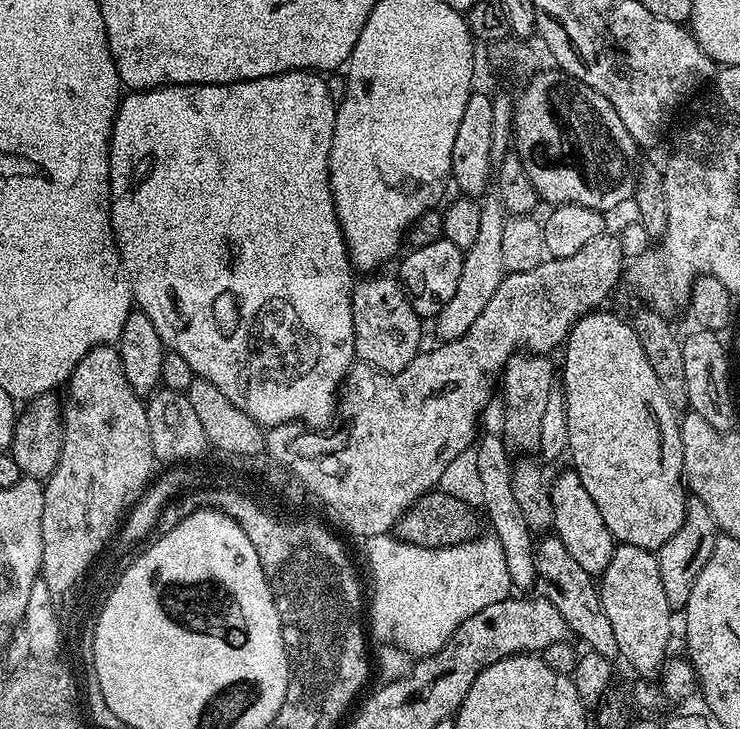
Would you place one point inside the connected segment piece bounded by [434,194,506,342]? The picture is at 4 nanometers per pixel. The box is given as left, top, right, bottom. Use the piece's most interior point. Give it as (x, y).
(483, 271)

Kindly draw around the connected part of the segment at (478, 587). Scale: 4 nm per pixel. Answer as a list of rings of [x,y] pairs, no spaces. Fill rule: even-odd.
[[[392,534],[387,536],[370,536],[363,543],[364,556],[368,559],[368,572],[372,575],[371,635],[373,632],[378,639],[385,640],[386,643],[393,644],[394,647],[401,648],[404,652],[409,652],[412,658],[432,656],[438,650],[442,650],[442,646],[446,646],[446,642],[454,634],[454,630],[458,630],[458,626],[462,626],[462,622],[466,622],[466,618],[470,618],[470,614],[478,614],[478,610],[483,610],[486,606],[494,606],[494,602],[502,602],[509,599],[510,593],[513,591],[510,574],[506,571],[506,554],[502,554],[502,546],[498,543],[495,536],[491,534],[484,534],[477,539],[467,540],[465,544],[455,544],[445,548],[423,548],[417,544],[407,544],[406,541]]]

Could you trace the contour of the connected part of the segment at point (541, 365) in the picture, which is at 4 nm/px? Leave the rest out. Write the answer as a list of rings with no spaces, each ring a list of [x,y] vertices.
[[[517,350],[504,363],[502,369],[502,377],[504,376],[504,432],[502,431],[502,439],[513,453],[532,454],[539,449],[546,402],[550,398],[550,390],[558,380],[557,369],[555,372],[548,360],[551,359],[544,354]]]

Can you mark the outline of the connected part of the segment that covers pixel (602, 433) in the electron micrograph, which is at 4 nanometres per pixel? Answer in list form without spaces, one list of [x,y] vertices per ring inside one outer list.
[[[604,311],[585,312],[562,345],[562,387],[568,419],[567,455],[570,460],[572,456],[571,467],[578,478],[582,478],[582,486],[586,486],[590,498],[594,498],[612,539],[630,546],[658,550],[666,538],[674,538],[674,530],[678,530],[684,521],[686,485],[682,479],[684,467],[678,412],[666,402],[666,394],[662,394],[662,386],[658,386],[658,378],[631,323]]]

